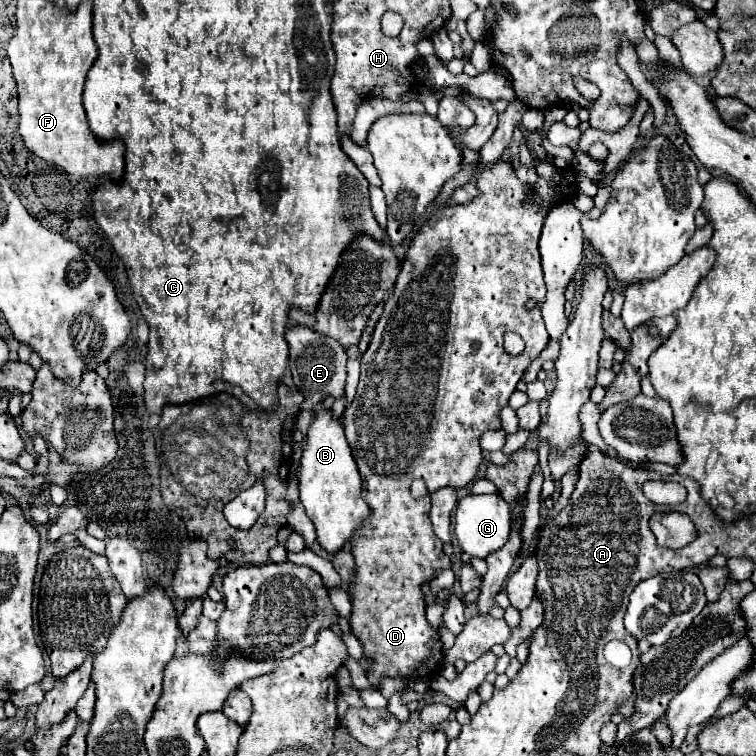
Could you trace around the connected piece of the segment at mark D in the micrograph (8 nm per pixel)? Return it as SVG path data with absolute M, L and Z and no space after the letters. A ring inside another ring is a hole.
M496 162L490 168L484 168L482 172L478 172L476 176L478 180L478 196L466 204L460 206L444 206L438 208L438 212L432 212L432 216L428 218L428 222L418 230L418 234L414 236L406 258L402 262L400 274L396 278L396 286L394 292L390 294L390 298L384 304L384 312L372 332L372 340L368 350L362 354L360 364L362 364L362 374L360 374L360 384L356 390L354 400L348 404L348 408L344 410L342 416L342 424L346 430L346 438L348 444L352 448L354 460L358 464L362 482L364 482L364 500L370 506L370 524L362 526L362 530L358 530L358 538L354 538L352 542L352 554L354 554L354 582L350 582L348 594L352 600L352 616L350 616L350 630L352 634L360 640L362 648L364 648L364 658L370 662L370 668L366 670L368 682L372 686L380 686L380 682L384 678L424 678L424 680L434 680L436 676L440 676L440 670L444 666L444 652L442 652L442 642L440 642L440 634L438 630L434 630L428 620L426 620L426 600L424 600L424 592L422 592L422 584L428 584L436 572L444 570L444 568L452 568L450 558L442 552L442 542L438 540L438 536L432 530L432 522L430 522L430 494L434 494L440 488L464 488L468 486L478 472L478 466L482 464L482 450L480 450L480 436L488 430L500 430L500 410L504 406L508 406L508 398L512 396L512 392L516 392L516 384L520 382L520 378L524 376L526 368L530 366L530 362L534 358L540 356L540 352L546 348L550 336L544 328L542 322L542 314L540 314L540 306L544 302L544 294L546 294L546 286L544 286L544 278L542 278L542 266L540 266L540 254L538 254L538 238L540 238L540 230L544 226L544 218L546 212L542 210L534 210L534 208L526 208L526 200L532 194L532 186L524 184L516 178L516 172L512 168L512 164L508 162ZM534 300L536 306L534 308L526 308L526 302ZM504 332L516 332L524 338L526 342L526 350L520 356L508 356L502 348L502 336ZM422 478L426 482L428 494L422 498L412 498L410 494L410 484L412 480Z

